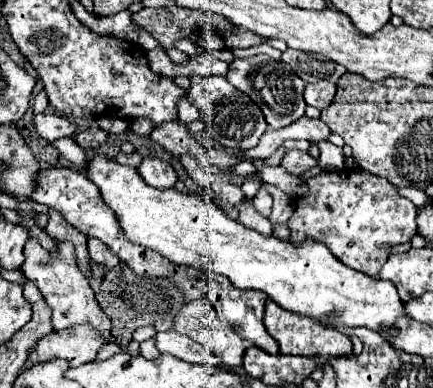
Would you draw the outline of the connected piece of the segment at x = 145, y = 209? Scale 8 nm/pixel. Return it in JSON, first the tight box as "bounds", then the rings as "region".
{"bounds":[81,155,405,337],"region":[[[107,155],[87,159],[81,171],[101,191],[103,201],[115,211],[125,237],[137,245],[145,245],[173,263],[185,263],[203,271],[225,275],[239,289],[265,291],[281,309],[311,317],[321,323],[343,323],[347,327],[367,327],[375,333],[397,337],[397,319],[405,315],[401,301],[391,281],[373,279],[343,265],[327,245],[305,241],[301,247],[291,241],[281,241],[275,235],[265,237],[231,217],[217,205],[197,195],[177,193],[175,189],[153,189],[145,185],[137,169],[121,165]]]}

